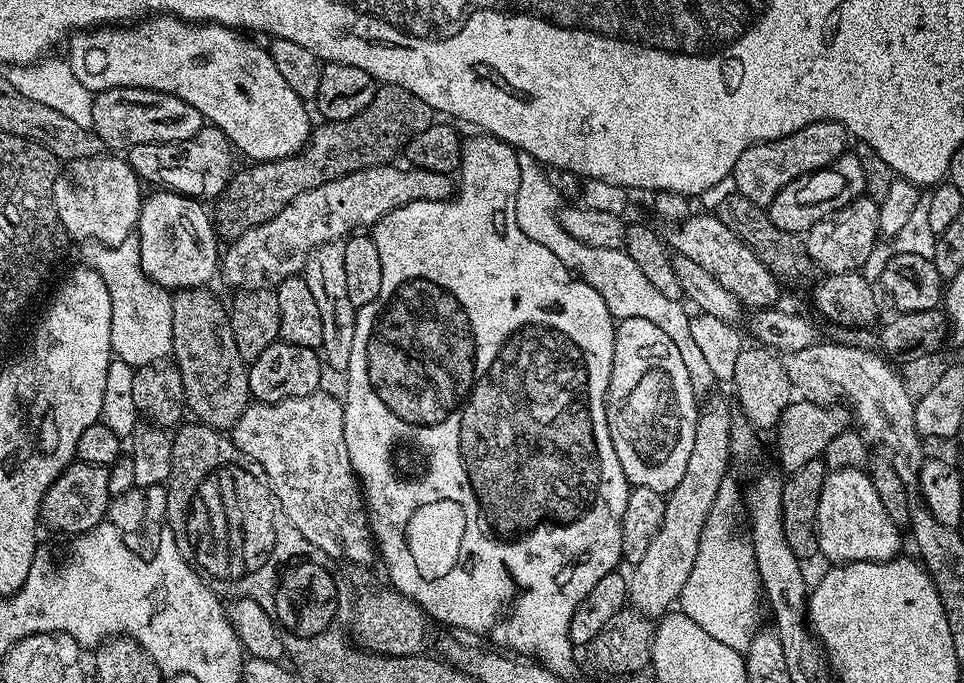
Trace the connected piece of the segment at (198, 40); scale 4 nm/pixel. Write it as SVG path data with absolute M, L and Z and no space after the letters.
M156 14L131 26L100 26L95 30L77 31L67 44L66 59L70 70L74 70L74 78L78 78L78 82L82 82L82 86L89 88L93 94L104 92L107 88L145 88L174 94L182 98L182 102L190 102L190 106L203 114L211 127L224 131L233 145L249 156L249 161L281 160L294 156L304 151L310 139L309 105L298 98L298 94L294 94L294 90L290 90L288 83L282 79L282 74L278 74L271 51L260 48L255 39L235 28Z

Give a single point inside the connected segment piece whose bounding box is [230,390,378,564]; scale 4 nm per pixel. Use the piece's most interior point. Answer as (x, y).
(300, 442)

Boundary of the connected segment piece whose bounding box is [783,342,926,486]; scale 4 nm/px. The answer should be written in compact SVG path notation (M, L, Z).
M817 342L806 346L806 350L785 355L786 378L790 378L793 389L805 400L813 400L816 404L843 402L850 406L855 423L856 420L860 423L858 428L865 441L889 448L884 450L890 453L894 470L898 470L902 482L915 485L919 481L920 467L924 465L926 453L920 445L923 444L922 437L914 426L916 400L908 393L903 378L877 351L855 348L849 344L827 343Z

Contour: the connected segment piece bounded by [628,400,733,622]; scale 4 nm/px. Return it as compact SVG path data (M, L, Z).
M712 400L708 409L705 407L701 411L694 430L694 450L690 450L690 459L686 462L686 474L682 474L682 482L667 493L662 526L654 536L654 542L650 542L646 555L628 576L628 604L652 622L659 621L679 601L682 586L686 586L686 578L690 578L690 570L694 568L698 542L714 506L714 498L718 498L718 486L722 486L724 477L730 472L728 460L732 456L732 447L728 443L732 417L724 400Z

